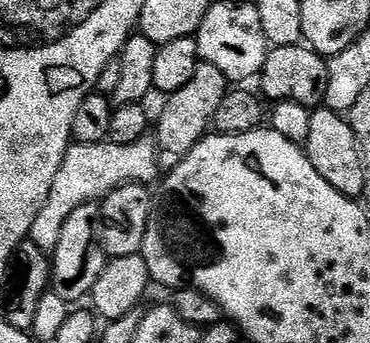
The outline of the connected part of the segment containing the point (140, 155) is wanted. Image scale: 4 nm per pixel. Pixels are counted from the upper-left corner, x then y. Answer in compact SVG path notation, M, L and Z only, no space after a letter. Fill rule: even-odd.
M151 136L138 139L138 143L125 145L111 143L69 145L62 159L62 167L58 167L58 175L54 175L54 187L50 187L46 207L38 211L38 219L34 219L34 227L30 227L28 240L43 253L51 255L58 247L58 235L62 235L62 223L66 223L66 219L70 219L70 215L74 215L78 207L99 203L104 200L107 193L123 185L143 185L152 183L152 180L155 182L156 173L160 172L160 164L156 162L156 142Z

